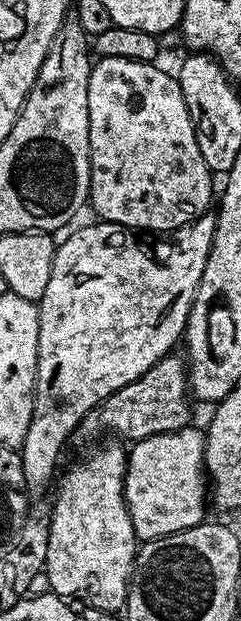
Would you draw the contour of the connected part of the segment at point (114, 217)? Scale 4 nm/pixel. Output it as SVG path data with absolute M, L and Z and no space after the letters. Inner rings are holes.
M99 57L91 66L91 74L89 75L89 147L91 148L91 195L89 198L90 208L95 208L95 217L104 221L112 221L118 225L123 225L127 229L134 229L136 231L146 231L148 233L169 233L173 229L179 229L182 225L187 225L191 221L196 221L198 217L203 216L208 212L213 205L213 197L211 201L211 180L213 174L211 168L205 163L205 159L201 159L201 147L197 147L197 139L193 131L193 123L189 115L189 107L185 107L185 95L181 95L181 87L179 86L178 76L166 73L163 69L158 69L159 65L149 62L134 61L131 58L123 57Z

